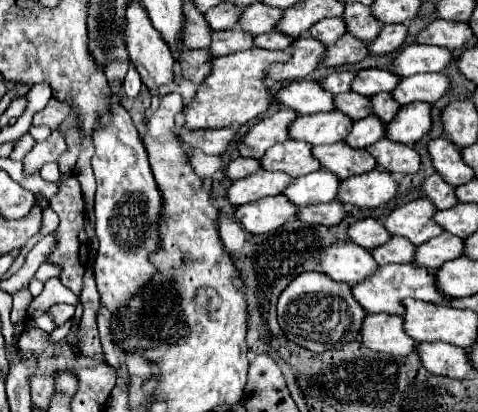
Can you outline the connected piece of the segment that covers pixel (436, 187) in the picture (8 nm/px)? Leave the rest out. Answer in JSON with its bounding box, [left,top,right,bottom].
[421,174,457,210]

